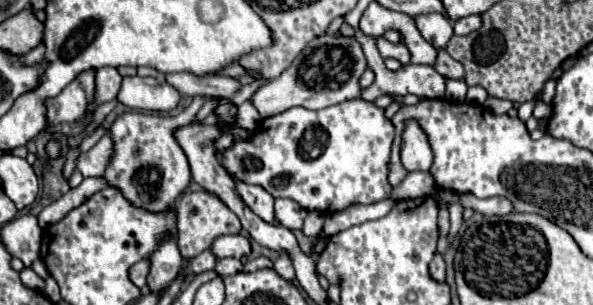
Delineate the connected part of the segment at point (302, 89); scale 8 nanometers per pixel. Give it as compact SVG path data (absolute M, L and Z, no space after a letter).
M316 36L312 42L308 42L304 52L292 62L288 70L284 70L278 78L268 80L250 100L262 118L278 114L280 110L288 110L292 106L320 110L350 98L358 98L362 94L360 78L366 68L366 56L354 36Z

